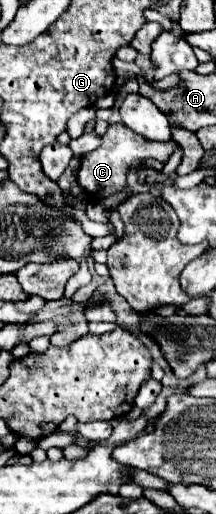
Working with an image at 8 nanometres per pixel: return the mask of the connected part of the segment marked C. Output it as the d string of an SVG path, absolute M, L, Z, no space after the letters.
M111 124L109 130L105 132L105 136L101 138L101 146L93 152L87 152L81 158L81 168L77 172L77 180L87 190L87 194L91 198L105 200L107 196L123 190L127 168L131 162L135 162L139 158L155 158L155 160L165 162L177 148L179 148L179 144L175 140L171 140L171 142L147 142L147 138L139 138L139 134L135 134L127 126Z

